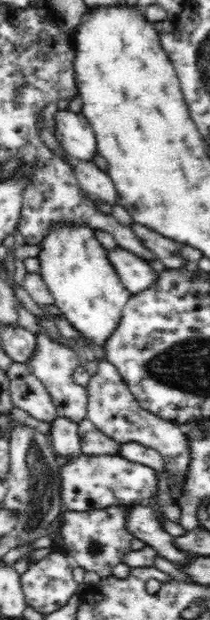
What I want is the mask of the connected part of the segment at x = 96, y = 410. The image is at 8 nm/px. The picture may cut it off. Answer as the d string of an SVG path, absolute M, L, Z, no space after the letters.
M107 359L98 360L98 370L85 387L87 392L87 419L104 435L118 443L135 441L151 449L156 449L163 458L166 472L168 472L168 486L172 498L179 502L180 490L184 489L185 475L190 465L190 449L188 447L188 425L176 425L151 411L140 407L139 402L128 390L118 368Z

